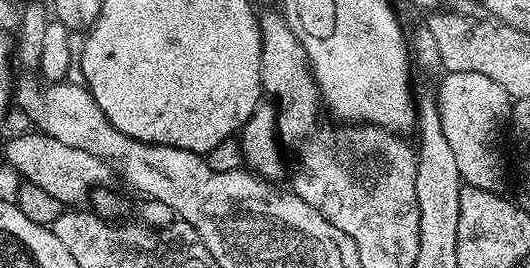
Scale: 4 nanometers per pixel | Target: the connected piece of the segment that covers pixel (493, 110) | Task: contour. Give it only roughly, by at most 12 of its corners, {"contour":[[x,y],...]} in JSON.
{"contour":[[480,72],[435,90],[462,183],[496,191],[509,93]]}

